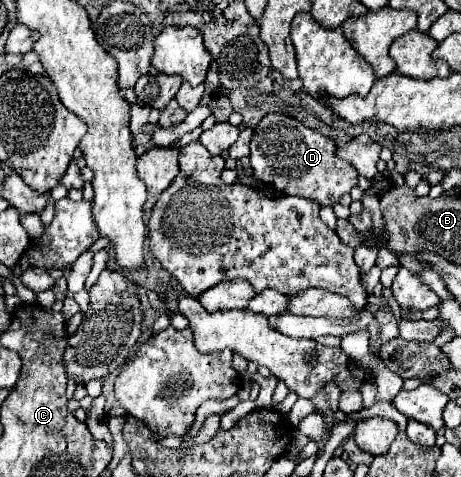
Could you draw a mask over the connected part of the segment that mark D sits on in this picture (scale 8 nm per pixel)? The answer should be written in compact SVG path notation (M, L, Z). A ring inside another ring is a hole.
M266 114L256 126L250 142L250 166L258 182L278 188L282 194L316 200L320 206L338 204L340 196L358 182L356 168L336 156L336 144L330 138L284 114Z

